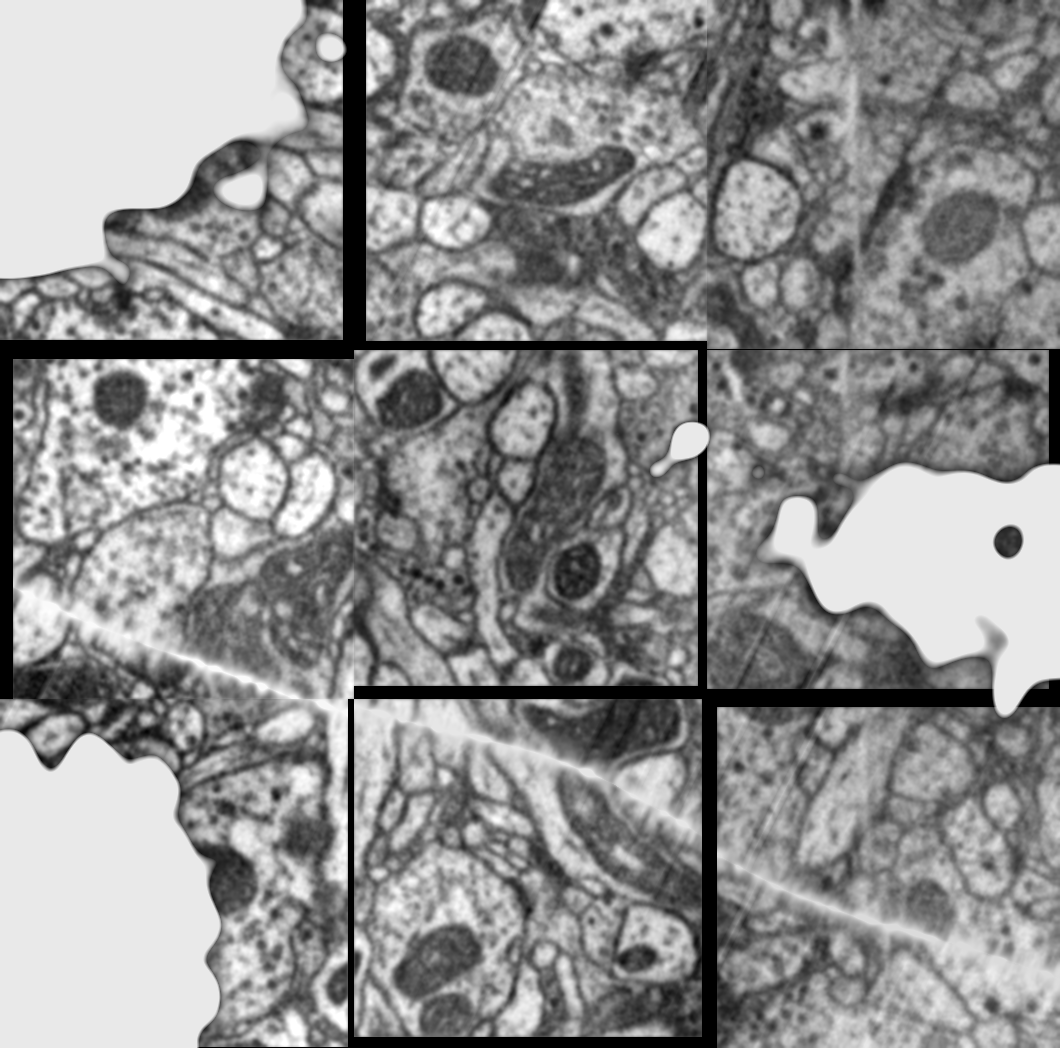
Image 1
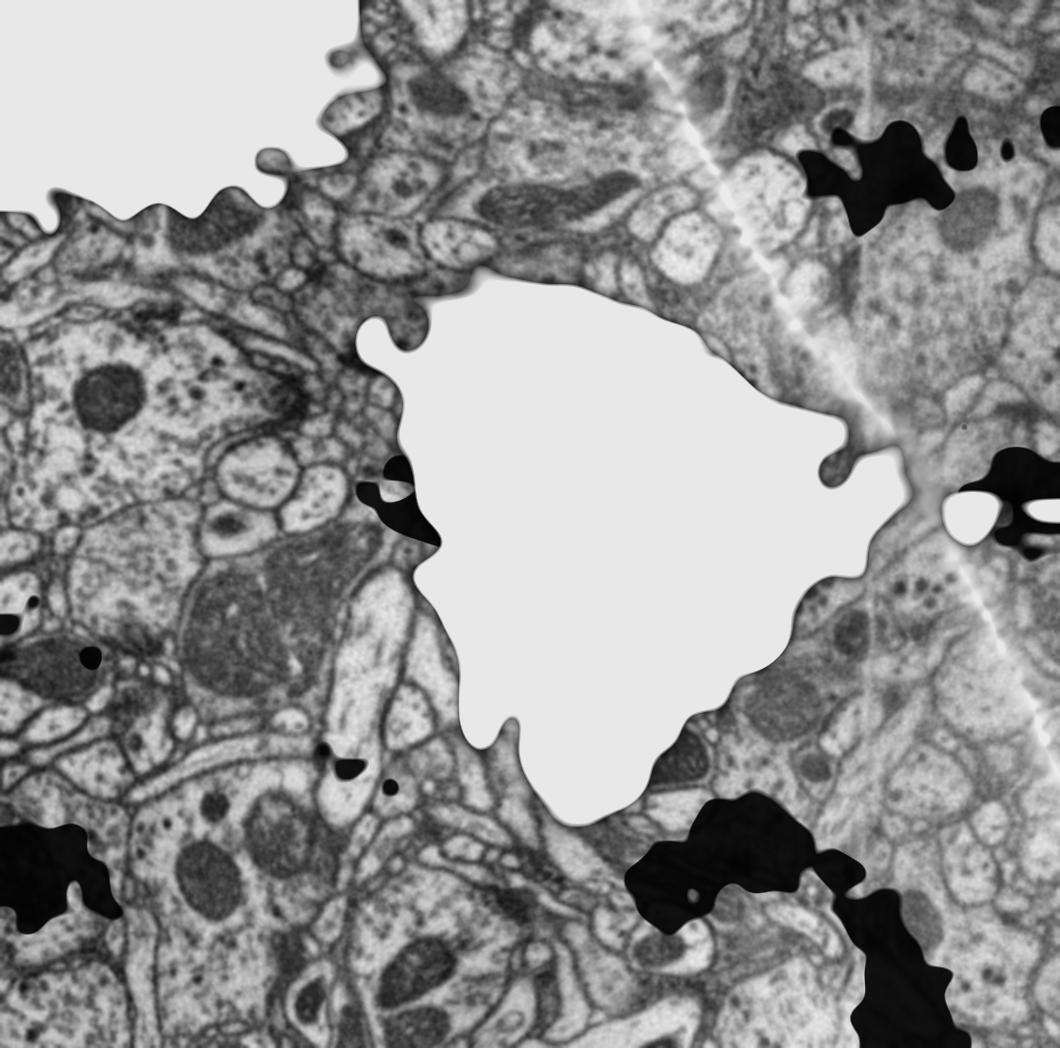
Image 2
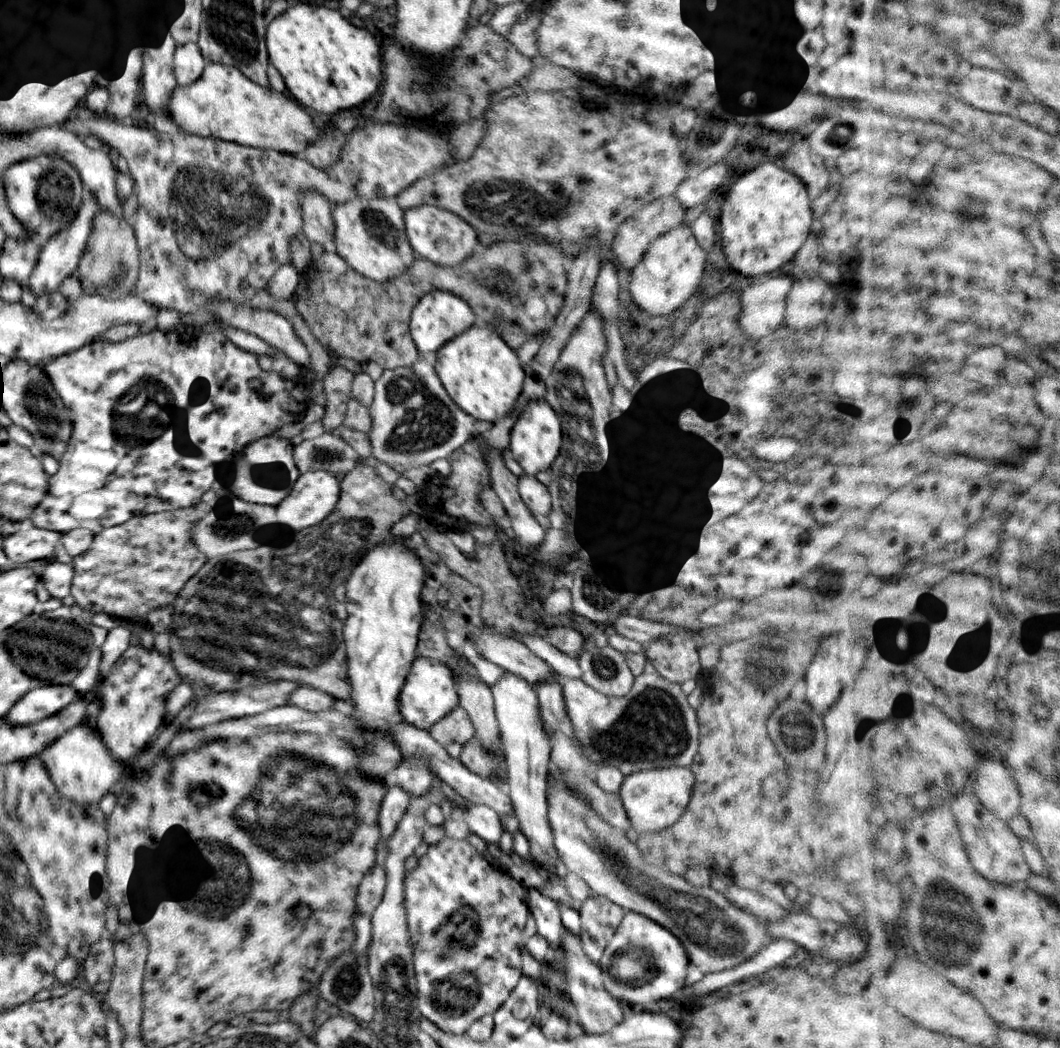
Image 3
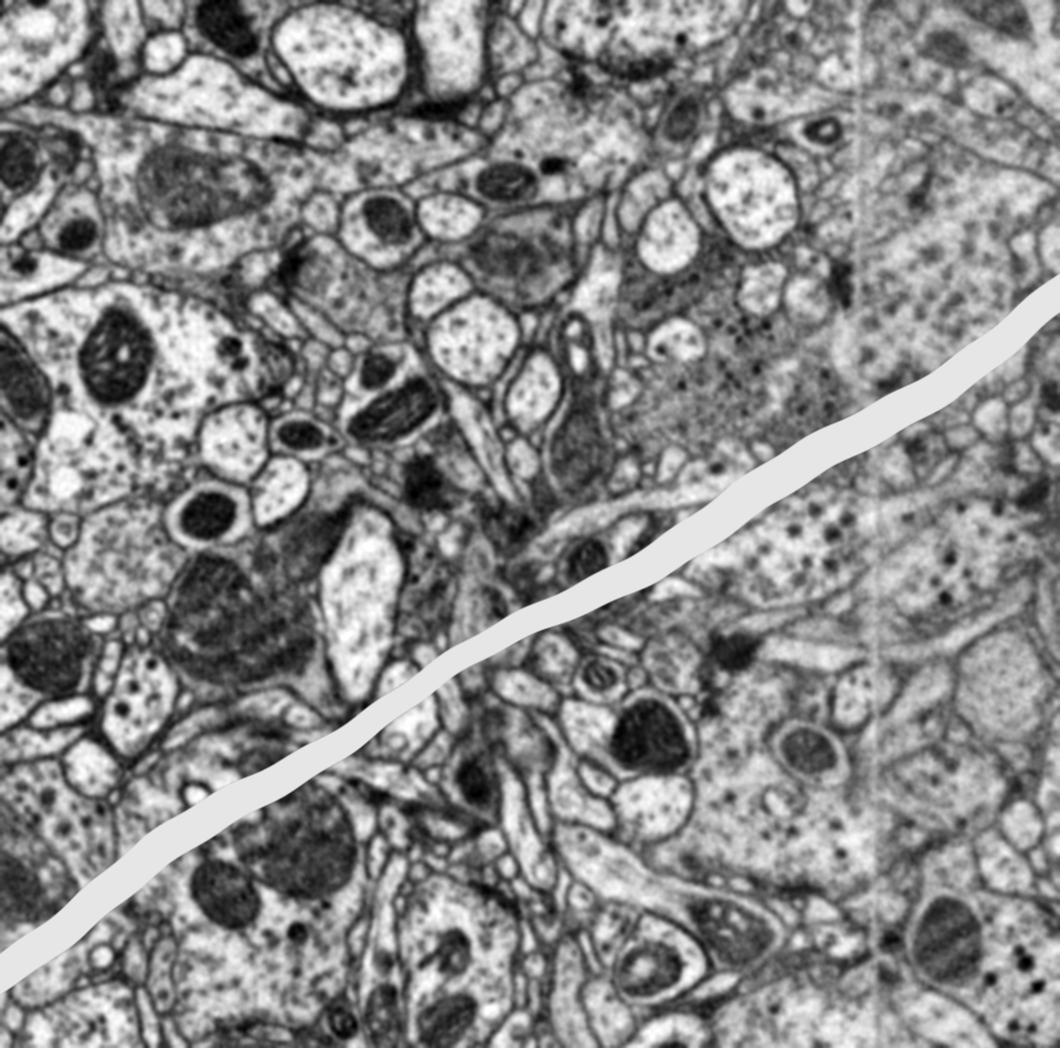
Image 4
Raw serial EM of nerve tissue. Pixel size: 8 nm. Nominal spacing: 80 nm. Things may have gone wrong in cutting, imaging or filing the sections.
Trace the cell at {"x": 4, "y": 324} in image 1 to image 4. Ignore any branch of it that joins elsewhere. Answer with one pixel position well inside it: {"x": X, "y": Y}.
{"x": 22, "y": 391}

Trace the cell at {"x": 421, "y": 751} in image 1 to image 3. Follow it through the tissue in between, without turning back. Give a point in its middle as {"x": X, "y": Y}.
{"x": 414, "y": 776}

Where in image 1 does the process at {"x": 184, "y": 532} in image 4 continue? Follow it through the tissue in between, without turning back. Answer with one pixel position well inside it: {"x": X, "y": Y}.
{"x": 232, "y": 536}

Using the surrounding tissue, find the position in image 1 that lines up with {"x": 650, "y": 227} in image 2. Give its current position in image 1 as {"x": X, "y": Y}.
{"x": 641, "y": 211}

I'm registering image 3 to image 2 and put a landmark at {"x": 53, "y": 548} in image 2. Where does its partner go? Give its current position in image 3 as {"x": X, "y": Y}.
{"x": 64, "y": 547}

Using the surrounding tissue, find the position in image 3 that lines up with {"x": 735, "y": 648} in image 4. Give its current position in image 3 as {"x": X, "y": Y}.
{"x": 725, "y": 630}

